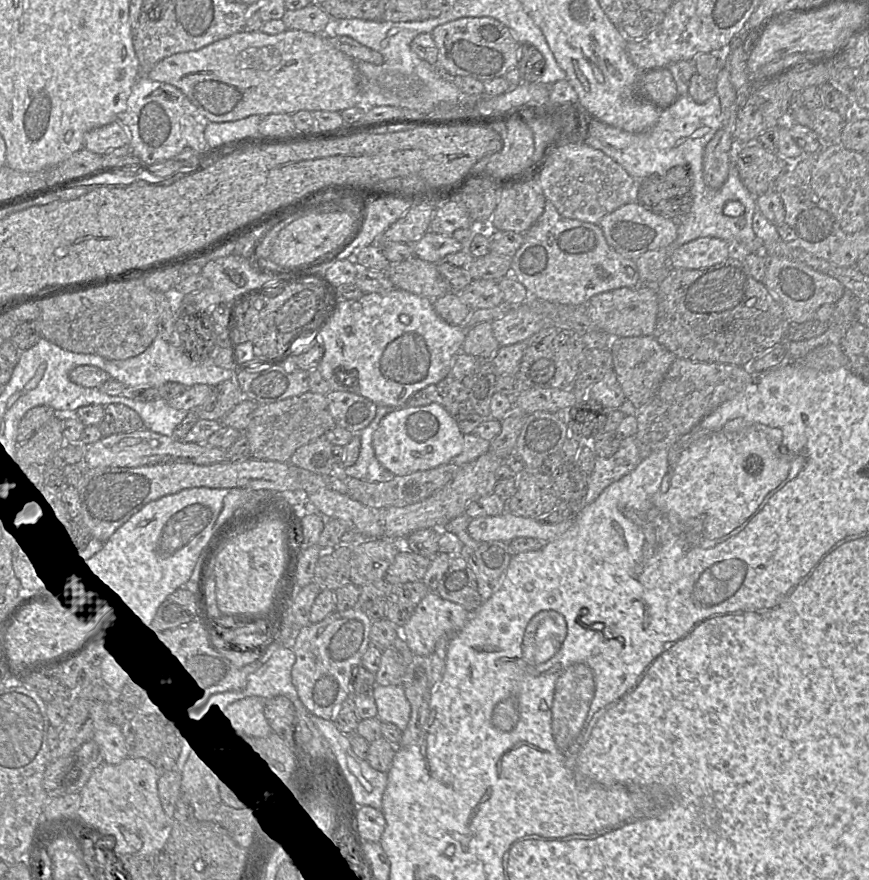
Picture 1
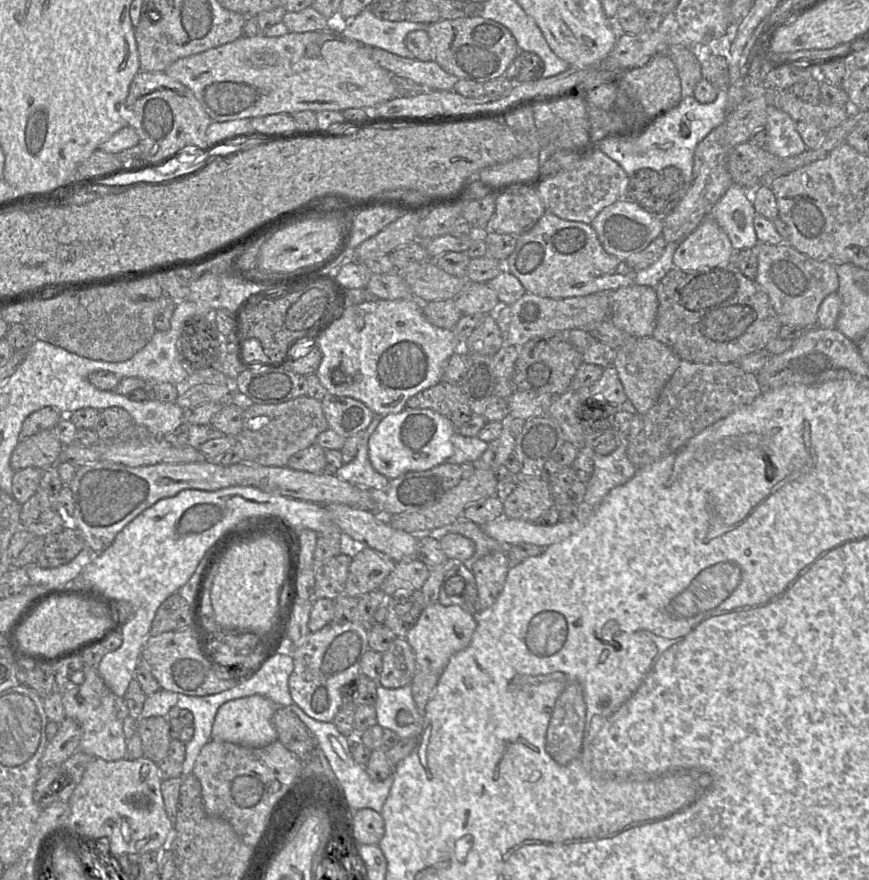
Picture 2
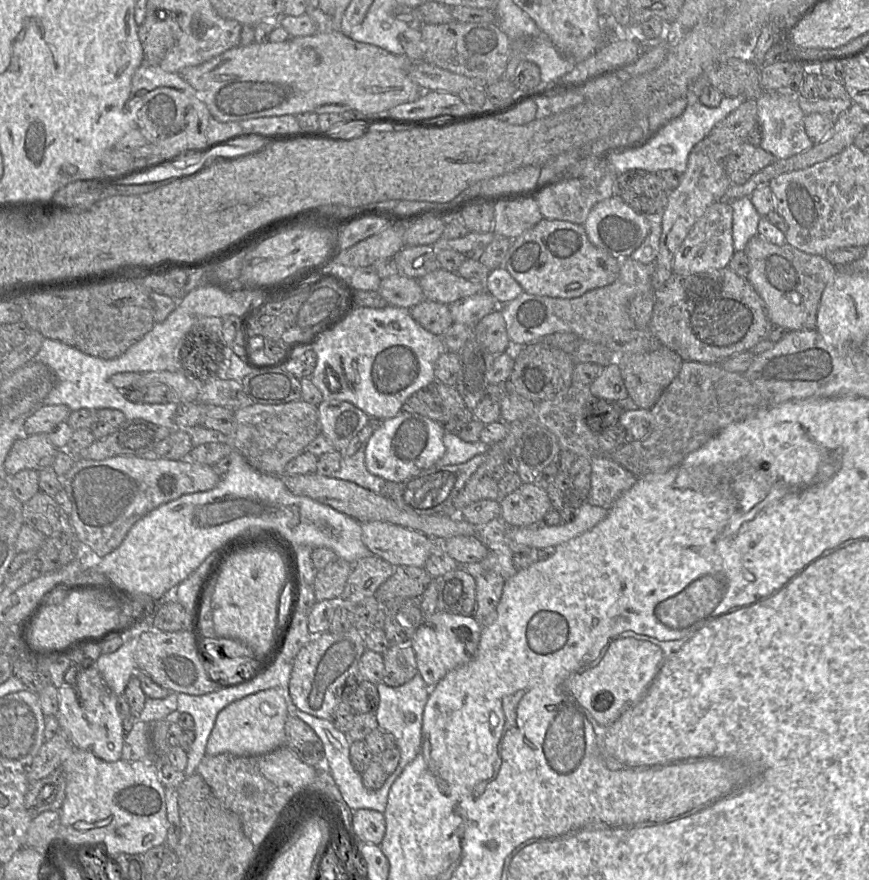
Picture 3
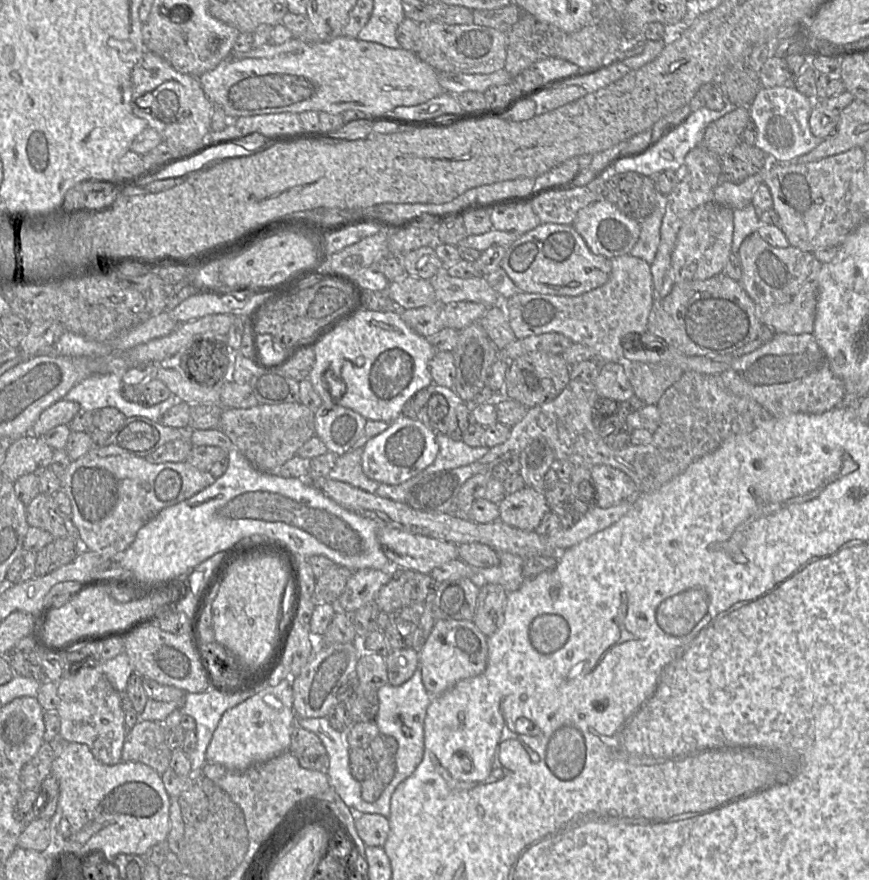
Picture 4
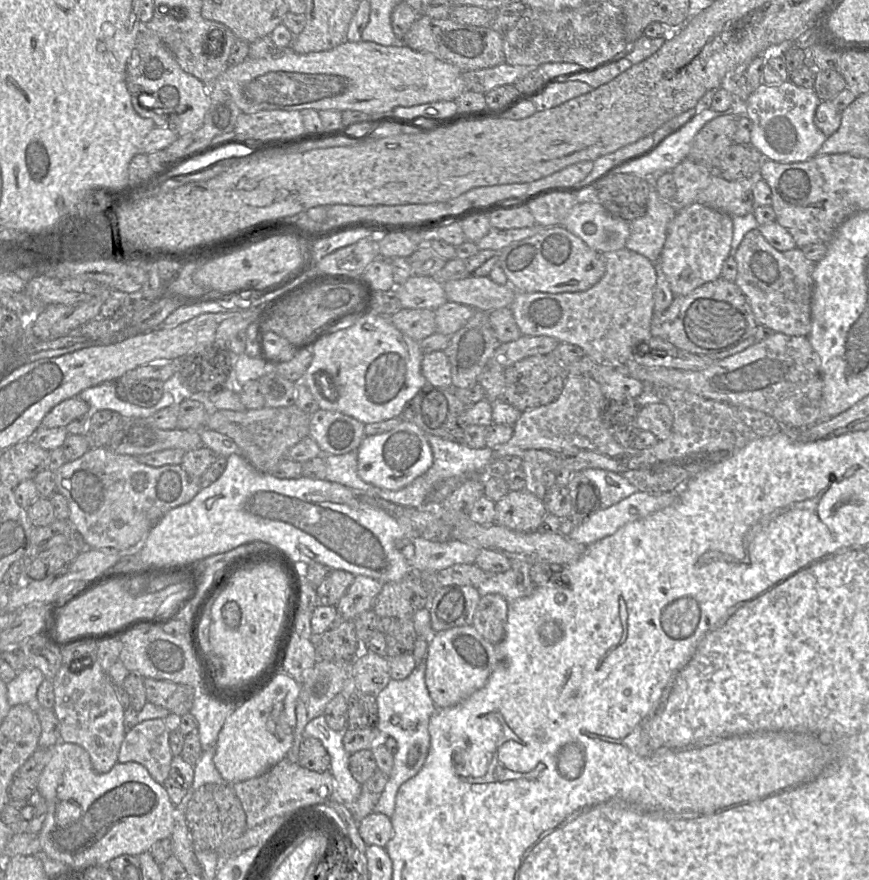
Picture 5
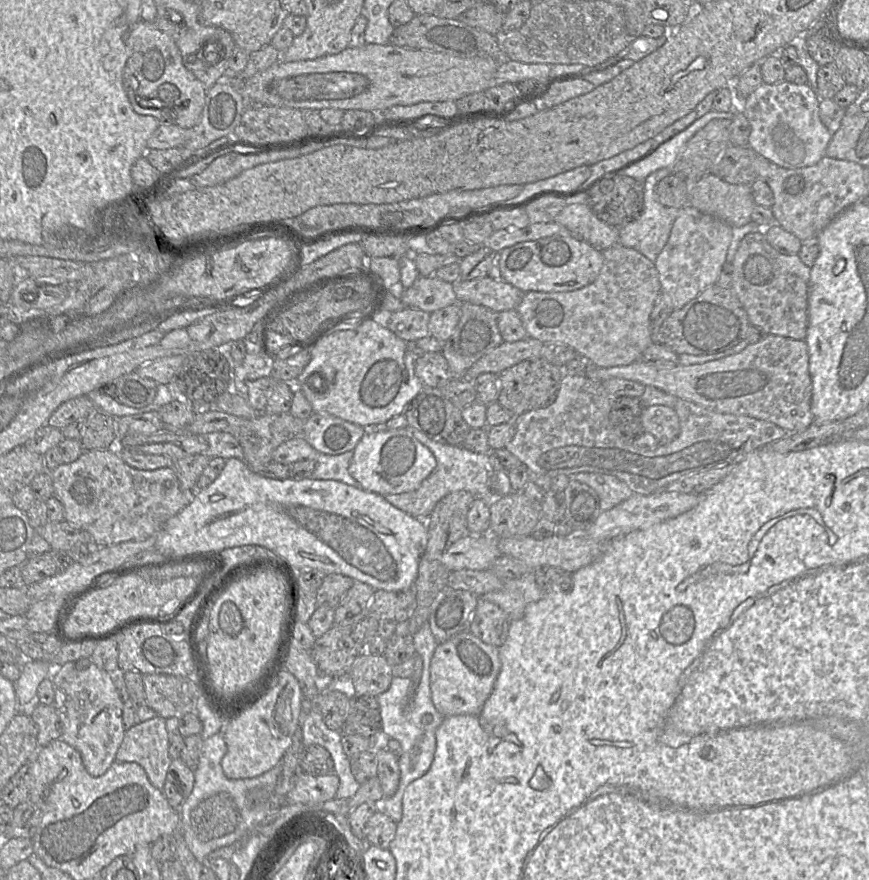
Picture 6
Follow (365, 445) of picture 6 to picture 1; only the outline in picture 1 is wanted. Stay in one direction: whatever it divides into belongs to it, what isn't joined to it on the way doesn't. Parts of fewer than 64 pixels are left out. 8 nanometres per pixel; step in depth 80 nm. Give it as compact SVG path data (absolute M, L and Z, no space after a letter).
M439 404L402 407L388 413L373 433L372 446L379 463L394 476L429 470L444 465L463 449L458 422Z

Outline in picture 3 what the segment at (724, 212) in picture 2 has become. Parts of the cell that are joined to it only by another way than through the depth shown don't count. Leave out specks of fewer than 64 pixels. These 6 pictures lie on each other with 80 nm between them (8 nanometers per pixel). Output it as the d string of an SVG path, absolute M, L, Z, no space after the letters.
M743 197L731 202L733 208L733 243L735 252L744 250L748 241L758 234L758 224L762 217L750 197Z

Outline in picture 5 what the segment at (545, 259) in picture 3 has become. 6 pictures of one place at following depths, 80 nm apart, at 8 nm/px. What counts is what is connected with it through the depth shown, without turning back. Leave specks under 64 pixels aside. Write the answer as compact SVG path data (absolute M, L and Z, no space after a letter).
M562 225L541 228L534 236L512 243L500 251L499 265L517 292L574 293L596 285L606 272L602 253L591 249Z

